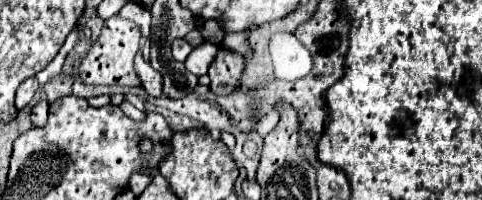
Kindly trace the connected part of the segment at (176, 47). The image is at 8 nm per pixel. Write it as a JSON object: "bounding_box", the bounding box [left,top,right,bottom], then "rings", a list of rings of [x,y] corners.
{"bounding_box":[173,38,191,62],"rings":[[[175,38],[173,40],[173,58],[175,60],[183,62],[189,56],[189,52],[191,52],[191,46],[183,38]]]}

